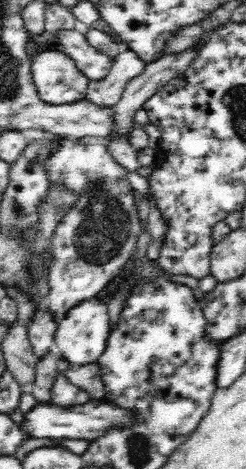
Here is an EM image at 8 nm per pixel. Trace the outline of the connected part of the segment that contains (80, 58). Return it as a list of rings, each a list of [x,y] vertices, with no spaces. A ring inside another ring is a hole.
[[[55,30],[59,48],[70,56],[77,68],[91,81],[100,81],[109,74],[113,57],[107,56],[88,43],[86,35],[77,30]]]

